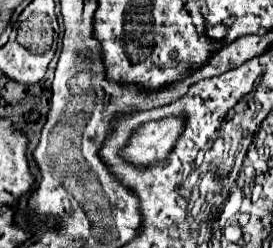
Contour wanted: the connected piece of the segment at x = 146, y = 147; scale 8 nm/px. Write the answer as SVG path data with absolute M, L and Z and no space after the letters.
M168 115L158 121L146 121L132 131L128 143L120 149L120 157L138 169L164 161L180 139L184 125L186 119L180 115Z

